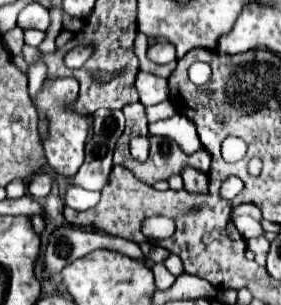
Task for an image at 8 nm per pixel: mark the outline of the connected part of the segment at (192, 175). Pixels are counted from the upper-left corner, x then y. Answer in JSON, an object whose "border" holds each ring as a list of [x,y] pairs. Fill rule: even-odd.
{"border":[[[187,165],[187,167],[181,169],[181,177],[183,177],[183,183],[185,183],[187,191],[191,191],[191,193],[205,193],[207,175],[203,171]]]}

